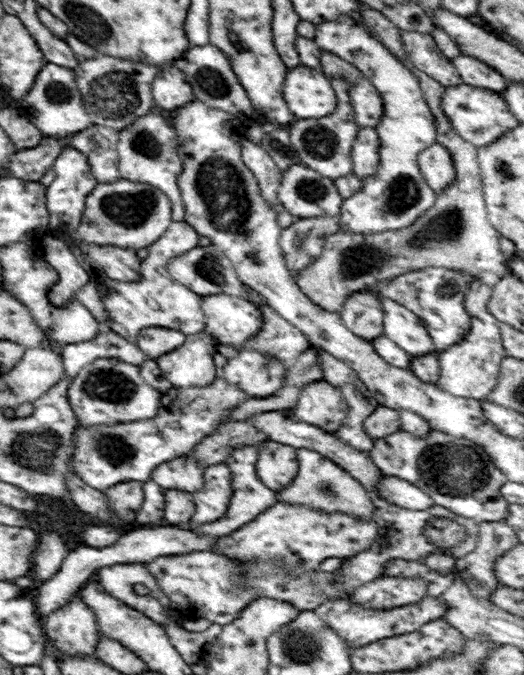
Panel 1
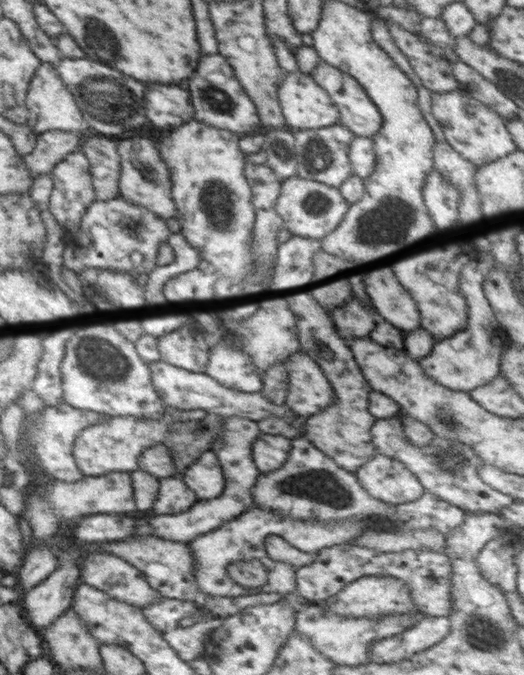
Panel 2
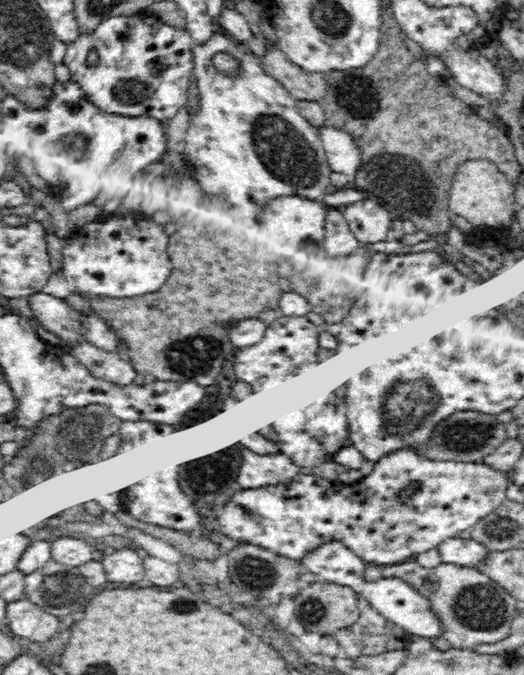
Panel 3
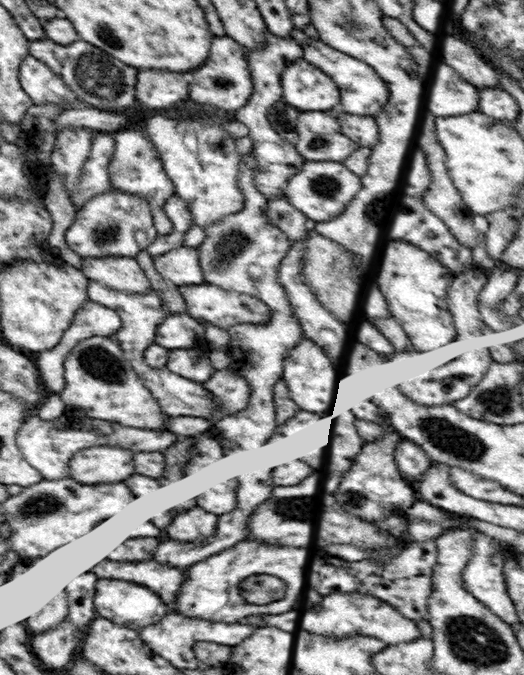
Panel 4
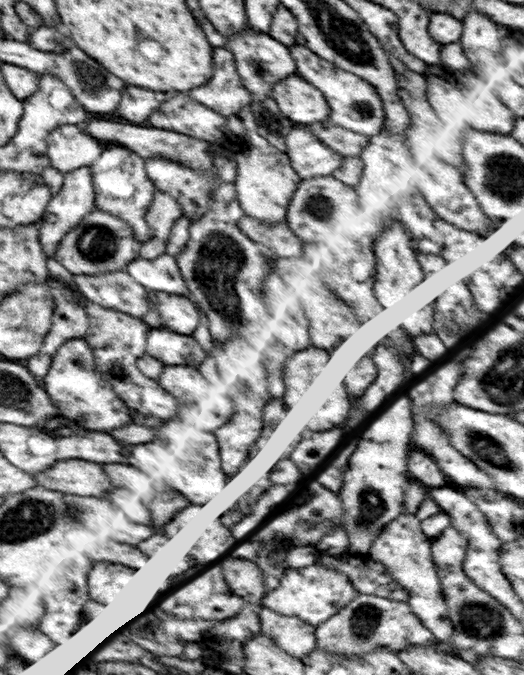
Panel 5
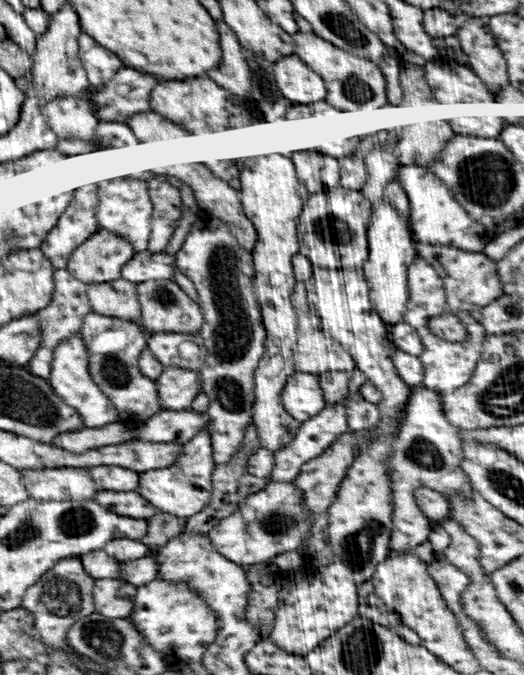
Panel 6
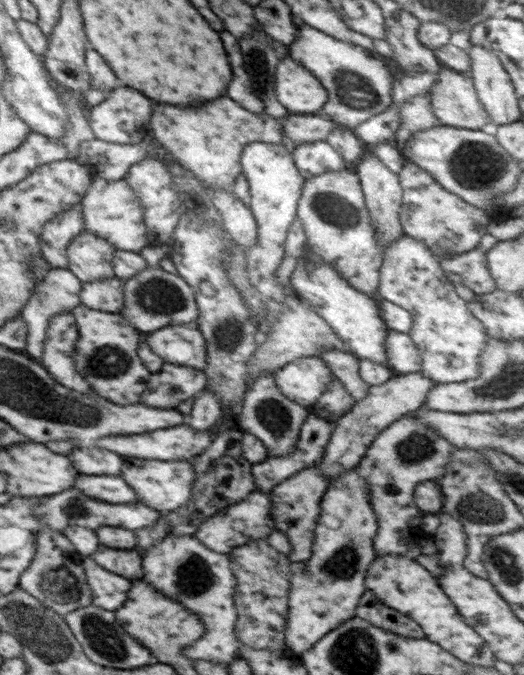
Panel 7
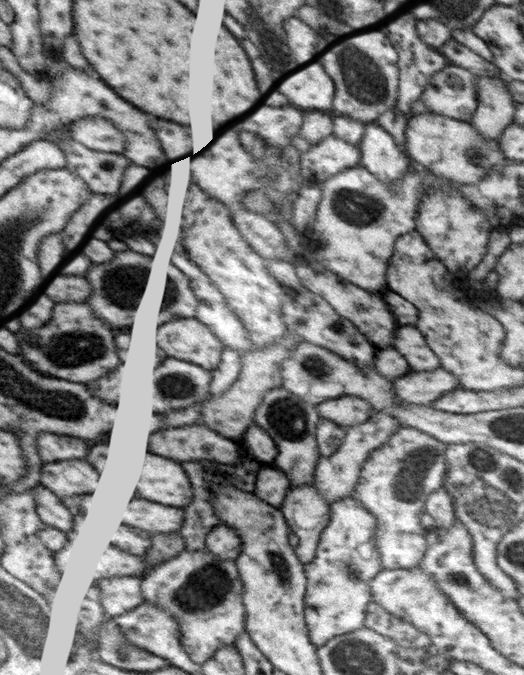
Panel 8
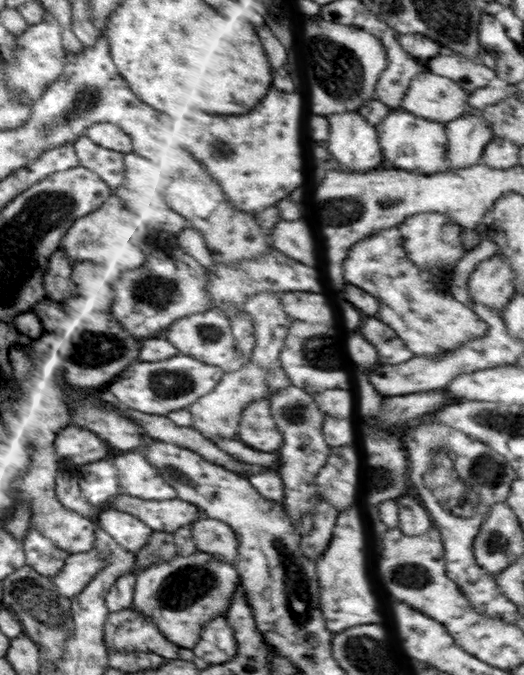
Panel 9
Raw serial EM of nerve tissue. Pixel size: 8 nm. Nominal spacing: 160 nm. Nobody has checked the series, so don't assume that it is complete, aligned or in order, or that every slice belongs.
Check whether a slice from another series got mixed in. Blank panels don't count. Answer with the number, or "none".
3

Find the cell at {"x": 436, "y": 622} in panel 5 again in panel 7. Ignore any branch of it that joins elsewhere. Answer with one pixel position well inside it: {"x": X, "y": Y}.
{"x": 401, "y": 583}

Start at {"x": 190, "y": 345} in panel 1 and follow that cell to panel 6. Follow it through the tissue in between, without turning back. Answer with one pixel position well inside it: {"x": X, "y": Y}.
{"x": 176, "y": 390}

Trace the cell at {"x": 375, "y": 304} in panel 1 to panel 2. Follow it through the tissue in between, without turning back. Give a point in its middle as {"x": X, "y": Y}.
{"x": 354, "y": 319}

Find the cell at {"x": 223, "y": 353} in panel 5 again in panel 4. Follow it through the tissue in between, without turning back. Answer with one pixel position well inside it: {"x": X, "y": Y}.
{"x": 242, "y": 253}

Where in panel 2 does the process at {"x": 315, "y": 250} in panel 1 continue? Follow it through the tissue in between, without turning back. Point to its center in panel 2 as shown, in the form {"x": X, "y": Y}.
{"x": 344, "y": 431}

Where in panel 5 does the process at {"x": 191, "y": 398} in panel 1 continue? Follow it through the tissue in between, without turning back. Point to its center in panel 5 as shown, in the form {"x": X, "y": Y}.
{"x": 78, "y": 477}

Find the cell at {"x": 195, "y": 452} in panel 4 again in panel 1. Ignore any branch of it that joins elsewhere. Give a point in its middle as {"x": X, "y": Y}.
{"x": 210, "y": 501}

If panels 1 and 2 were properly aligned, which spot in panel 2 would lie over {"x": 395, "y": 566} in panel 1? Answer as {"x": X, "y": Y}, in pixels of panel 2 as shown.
{"x": 394, "y": 558}

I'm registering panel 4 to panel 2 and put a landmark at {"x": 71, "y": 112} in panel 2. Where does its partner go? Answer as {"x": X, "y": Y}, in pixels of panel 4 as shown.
{"x": 69, "y": 98}

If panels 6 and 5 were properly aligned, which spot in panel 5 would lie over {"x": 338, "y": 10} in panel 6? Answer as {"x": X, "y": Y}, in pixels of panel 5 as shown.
{"x": 338, "y": 23}

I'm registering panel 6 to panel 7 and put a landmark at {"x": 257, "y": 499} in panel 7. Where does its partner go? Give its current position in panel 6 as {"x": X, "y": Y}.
{"x": 259, "y": 509}

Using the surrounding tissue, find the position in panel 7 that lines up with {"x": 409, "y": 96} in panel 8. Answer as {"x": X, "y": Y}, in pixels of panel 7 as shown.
{"x": 404, "y": 104}

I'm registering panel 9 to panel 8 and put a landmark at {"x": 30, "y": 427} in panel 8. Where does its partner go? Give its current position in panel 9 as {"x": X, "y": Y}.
{"x": 64, "y": 429}

